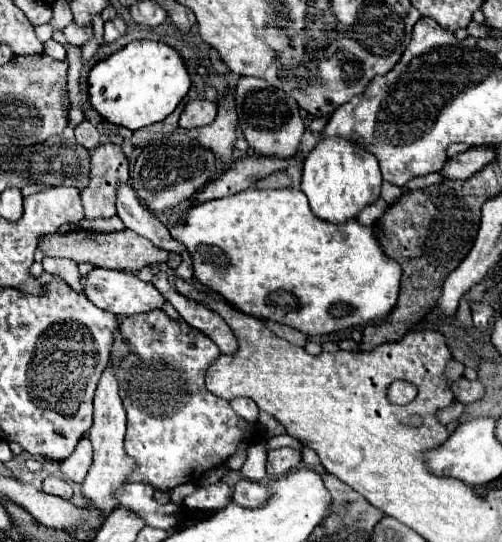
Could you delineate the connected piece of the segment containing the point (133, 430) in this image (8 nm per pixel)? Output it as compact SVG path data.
M154 310L148 314L126 316L120 320L118 328L130 342L130 356L120 366L120 396L128 414L128 430L126 430L126 454L136 462L136 472L130 474L128 482L150 484L154 490L172 490L180 484L188 484L202 476L206 470L214 466L222 466L228 456L236 452L240 440L254 440L258 428L240 418L228 400L214 396L206 390L204 376L206 370L220 356L218 346L204 336L202 332L190 328L184 320L176 322L168 318L162 310Z

